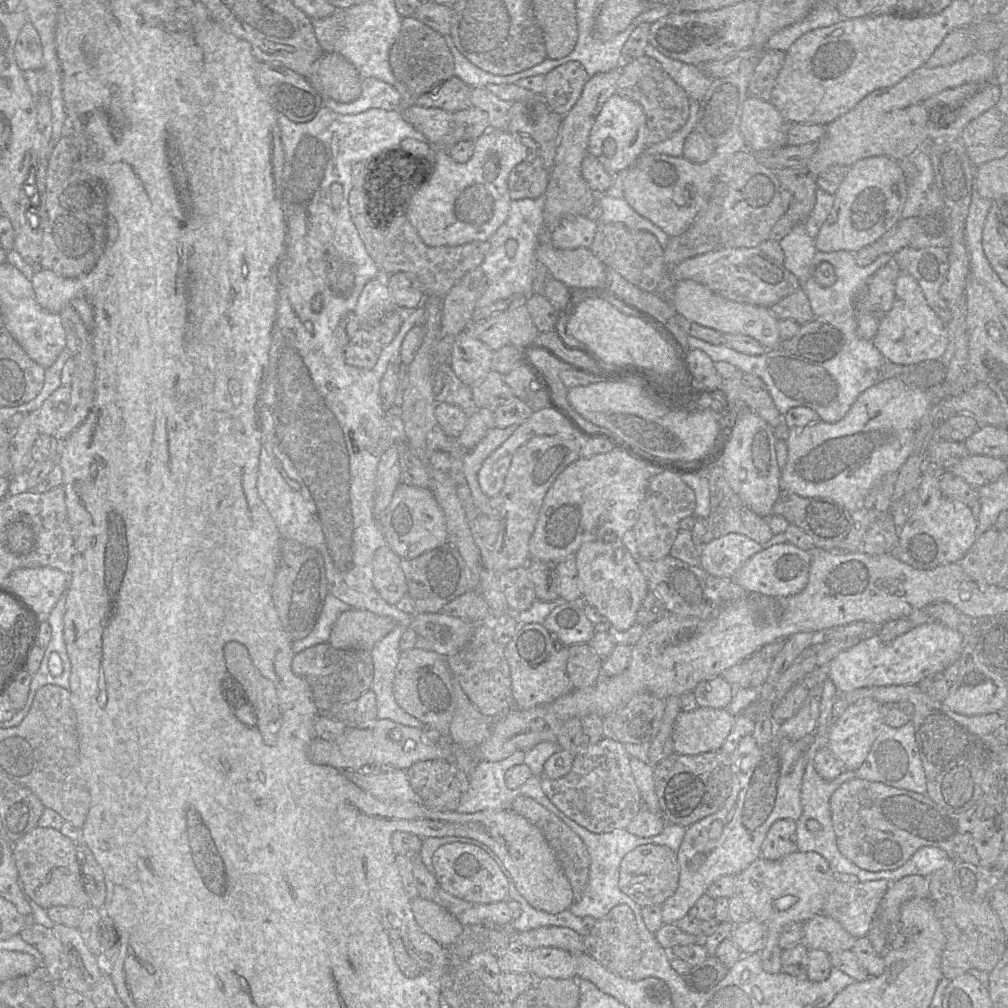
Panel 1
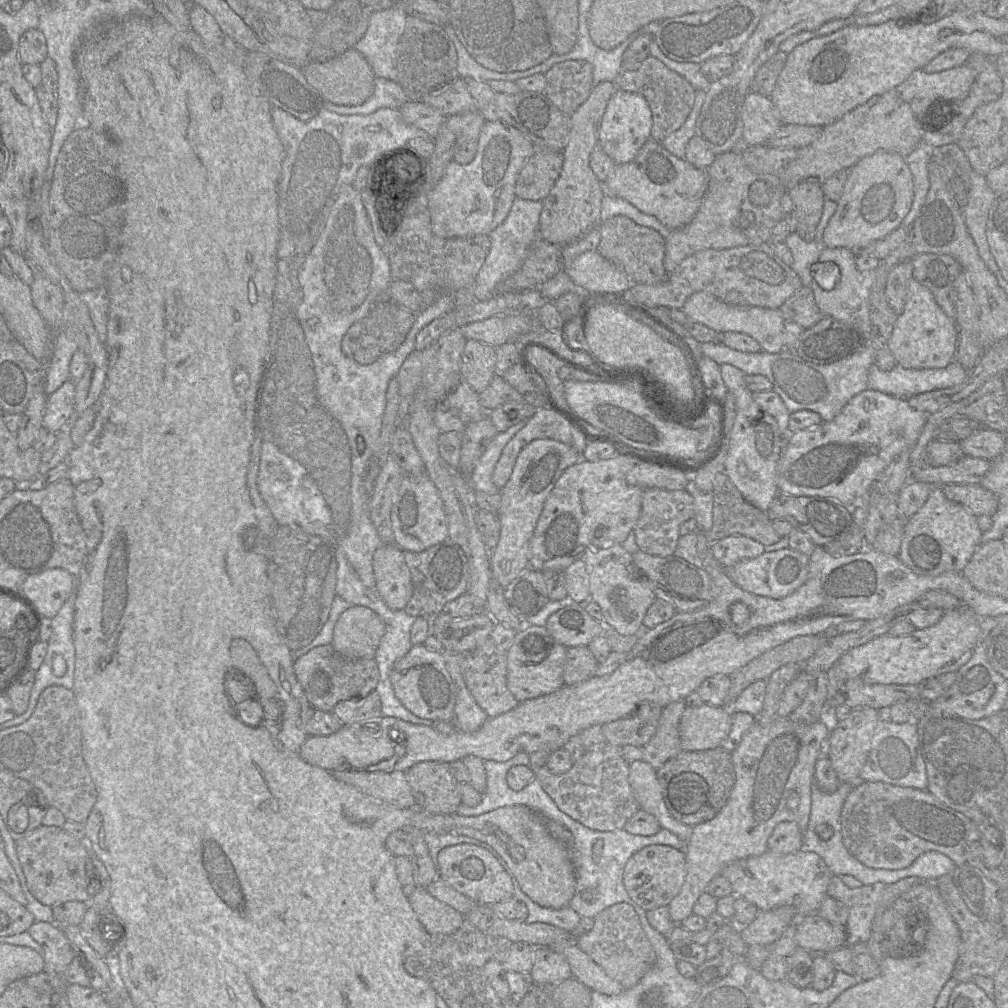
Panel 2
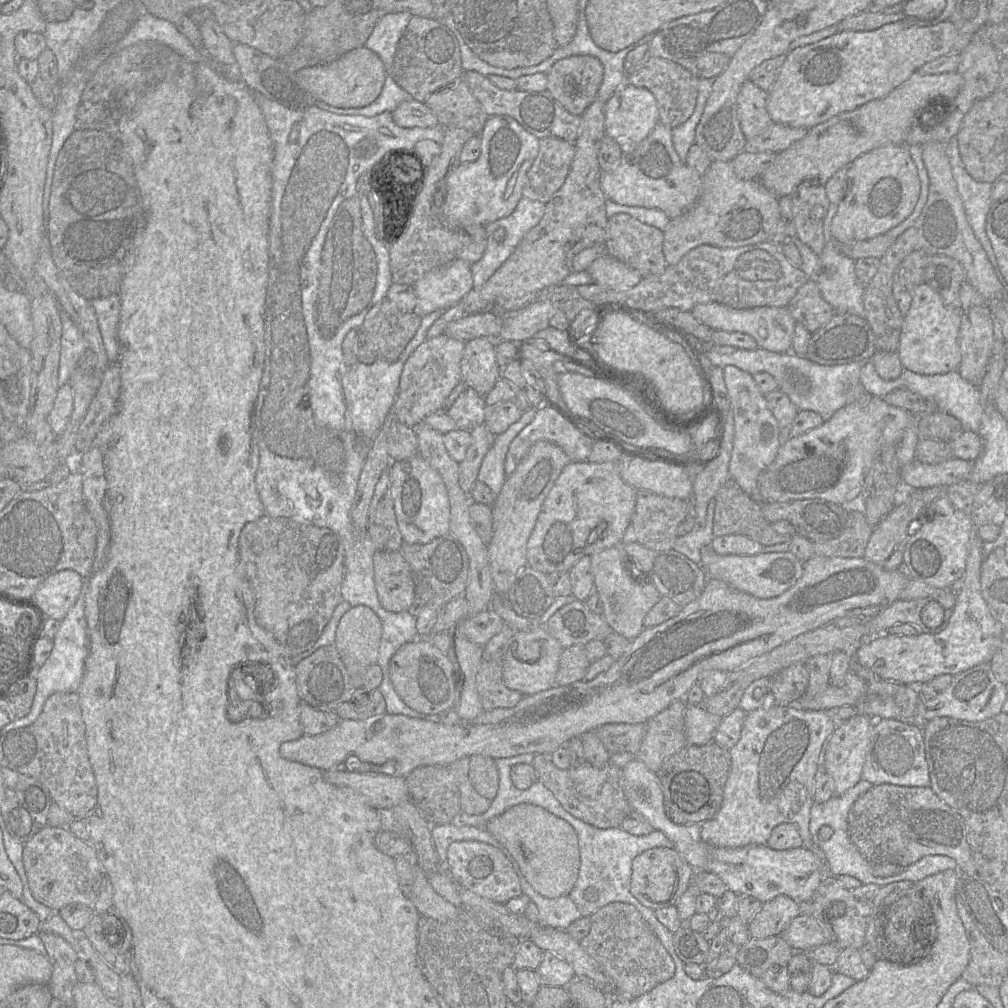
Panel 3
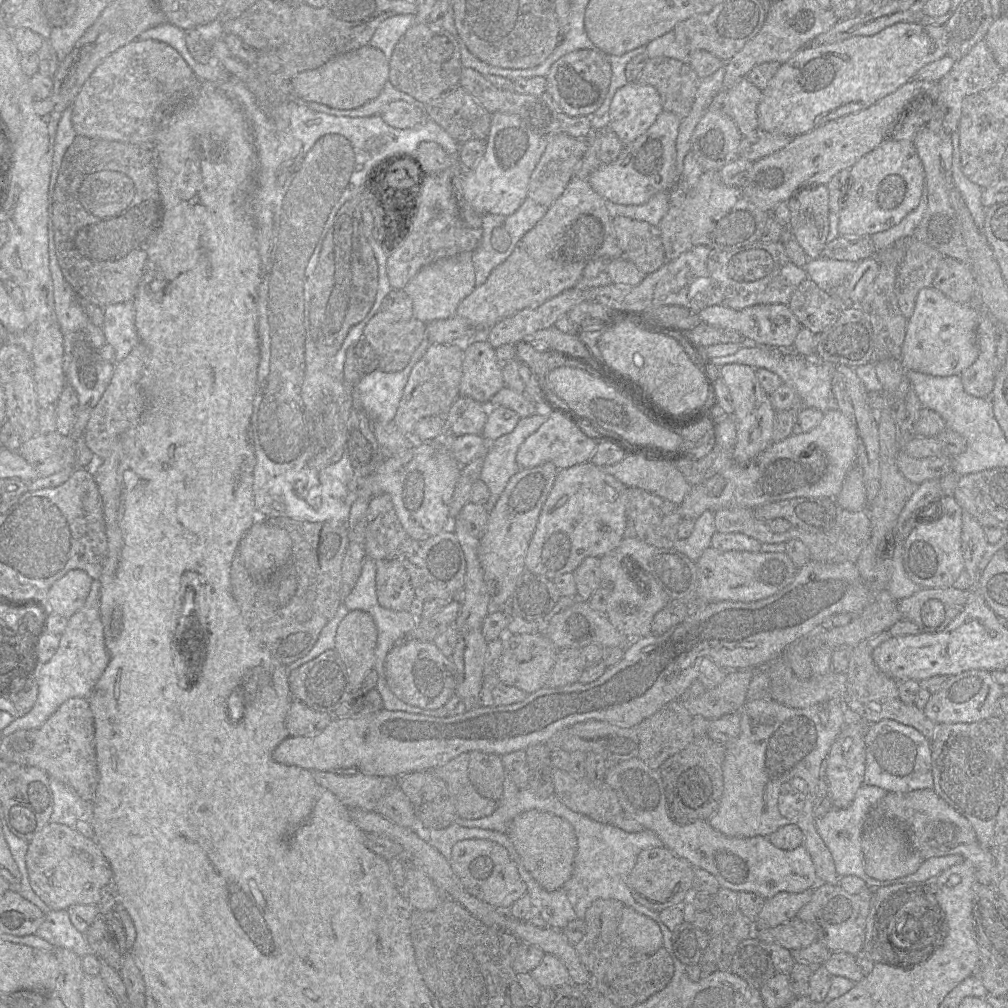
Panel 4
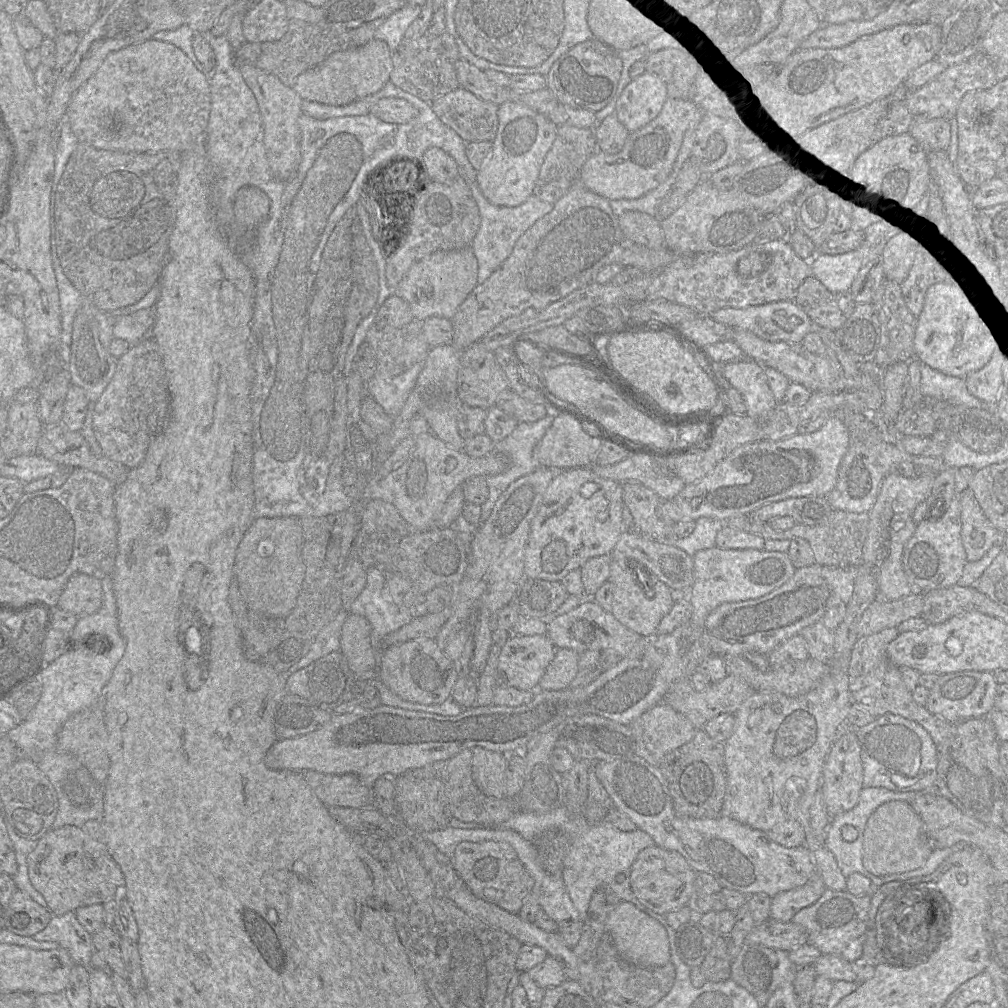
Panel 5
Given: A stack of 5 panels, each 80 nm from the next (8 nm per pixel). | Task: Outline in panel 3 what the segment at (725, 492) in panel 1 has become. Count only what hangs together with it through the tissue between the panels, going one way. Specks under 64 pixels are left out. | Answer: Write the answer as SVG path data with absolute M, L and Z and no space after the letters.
M729 477L715 495L713 535L718 537L731 534L746 535L762 544L763 547L783 542L790 543L792 537L791 534L777 533L763 516L762 502L753 499L742 491L737 483Z

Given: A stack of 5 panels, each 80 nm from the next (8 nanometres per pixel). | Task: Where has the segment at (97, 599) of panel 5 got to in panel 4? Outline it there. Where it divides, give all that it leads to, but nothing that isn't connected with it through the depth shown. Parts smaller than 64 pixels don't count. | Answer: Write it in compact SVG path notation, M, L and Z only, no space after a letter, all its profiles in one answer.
M70 570L55 581L46 598L51 613L70 618L84 605L92 581L83 570Z

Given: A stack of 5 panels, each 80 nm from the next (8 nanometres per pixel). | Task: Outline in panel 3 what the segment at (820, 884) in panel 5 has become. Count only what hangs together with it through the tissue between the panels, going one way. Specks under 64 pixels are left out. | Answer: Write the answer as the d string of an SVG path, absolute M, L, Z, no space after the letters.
M779 895L763 903L747 924L750 938L779 936L803 912L803 908L804 904L799 904L786 895Z

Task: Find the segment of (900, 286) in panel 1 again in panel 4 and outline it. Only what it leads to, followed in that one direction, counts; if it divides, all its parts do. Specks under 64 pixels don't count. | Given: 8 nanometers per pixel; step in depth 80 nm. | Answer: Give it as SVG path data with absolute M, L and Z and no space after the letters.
M930 286L918 292L912 316L908 318L900 359L884 359L875 363L876 375L883 391L894 394L901 386L907 371L932 376L958 375L978 357L976 328L979 311L970 303L952 301L940 290Z

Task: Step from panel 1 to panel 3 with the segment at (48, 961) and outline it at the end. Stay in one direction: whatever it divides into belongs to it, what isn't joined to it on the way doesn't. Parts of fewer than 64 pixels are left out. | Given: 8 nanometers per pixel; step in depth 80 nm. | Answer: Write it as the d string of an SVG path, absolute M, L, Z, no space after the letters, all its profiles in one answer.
M41 931L37 934L44 944L47 958L52 965L52 975L48 983L50 993L65 1006L72 1006L72 990L77 983L75 963L79 959L79 954L58 935Z

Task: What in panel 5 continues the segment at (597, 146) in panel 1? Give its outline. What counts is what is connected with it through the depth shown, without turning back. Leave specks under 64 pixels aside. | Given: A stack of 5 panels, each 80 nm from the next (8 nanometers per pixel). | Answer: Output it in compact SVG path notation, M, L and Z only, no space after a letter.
M644 72L623 89L614 114L632 133L653 121L667 99L666 84L656 74Z

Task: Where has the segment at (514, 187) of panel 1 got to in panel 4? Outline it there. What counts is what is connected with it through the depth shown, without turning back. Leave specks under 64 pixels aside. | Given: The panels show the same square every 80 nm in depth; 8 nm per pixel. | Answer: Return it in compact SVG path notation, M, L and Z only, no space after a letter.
M564 133L544 136L546 148L534 168L527 189L527 196L549 208L564 192L587 149L587 139L574 138Z

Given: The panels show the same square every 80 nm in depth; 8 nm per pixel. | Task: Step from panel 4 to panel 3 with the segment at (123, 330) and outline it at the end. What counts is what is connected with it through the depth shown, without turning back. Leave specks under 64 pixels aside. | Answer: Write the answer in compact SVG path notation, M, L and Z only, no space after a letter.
M114 294L93 299L90 302L96 313L108 360L111 365L118 363L120 354L120 344L118 340L118 324L121 310L120 298Z

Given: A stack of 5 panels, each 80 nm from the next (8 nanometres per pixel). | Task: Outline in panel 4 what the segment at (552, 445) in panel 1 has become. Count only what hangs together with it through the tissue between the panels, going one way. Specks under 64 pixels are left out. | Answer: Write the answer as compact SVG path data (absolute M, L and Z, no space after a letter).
M552 462L521 468L509 479L489 513L485 533L479 538L478 557L493 609L508 606L517 580L526 569L528 546L557 473L558 468Z

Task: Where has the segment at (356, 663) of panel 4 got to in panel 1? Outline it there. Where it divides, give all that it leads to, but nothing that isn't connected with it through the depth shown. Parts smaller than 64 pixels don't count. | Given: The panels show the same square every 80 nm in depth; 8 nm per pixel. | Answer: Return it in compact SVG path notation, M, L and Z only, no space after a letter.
M351 609L339 615L332 627L329 643L337 649L363 649L371 651L373 646L396 627L396 622L367 610Z

